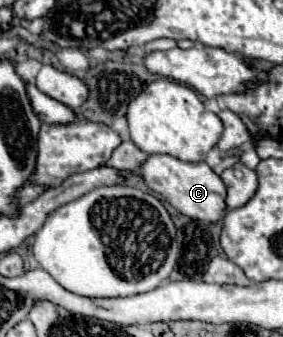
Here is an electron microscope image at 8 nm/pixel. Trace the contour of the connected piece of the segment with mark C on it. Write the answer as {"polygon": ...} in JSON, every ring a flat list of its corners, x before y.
{"polygon":[[150,155,138,169,138,175,144,179,146,187,154,193,162,195,176,211,200,219,206,223,222,221,222,215,226,213,226,187,206,163,186,163,172,155]]}

